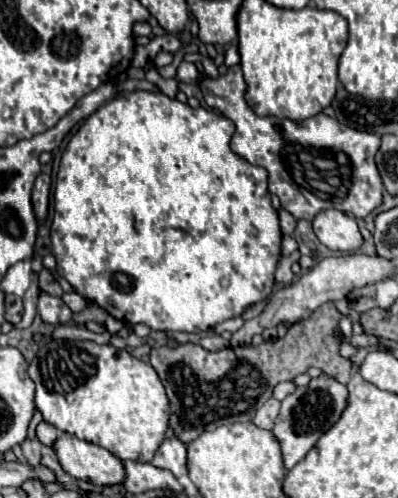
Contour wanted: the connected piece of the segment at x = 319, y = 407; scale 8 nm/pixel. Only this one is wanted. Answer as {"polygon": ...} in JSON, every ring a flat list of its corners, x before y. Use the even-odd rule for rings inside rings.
{"polygon":[[325,374,311,380,307,386,299,386,291,396,287,396,281,402,281,410,271,432,281,444,285,470,291,470,299,460,305,458,305,454,317,444,317,440,341,418,343,410,347,408,347,402,349,402,347,386]]}

